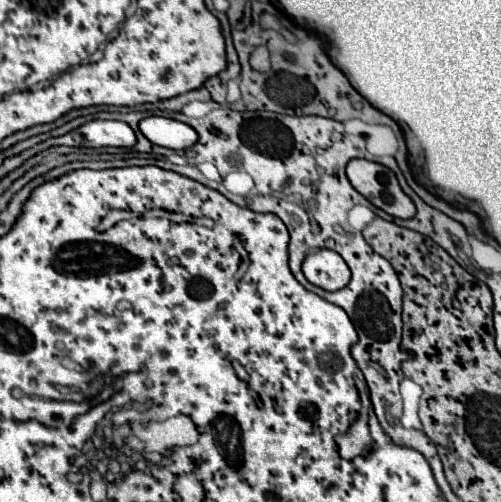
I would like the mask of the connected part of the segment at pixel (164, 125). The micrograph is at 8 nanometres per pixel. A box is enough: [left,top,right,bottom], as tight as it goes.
[139,116,199,150]

